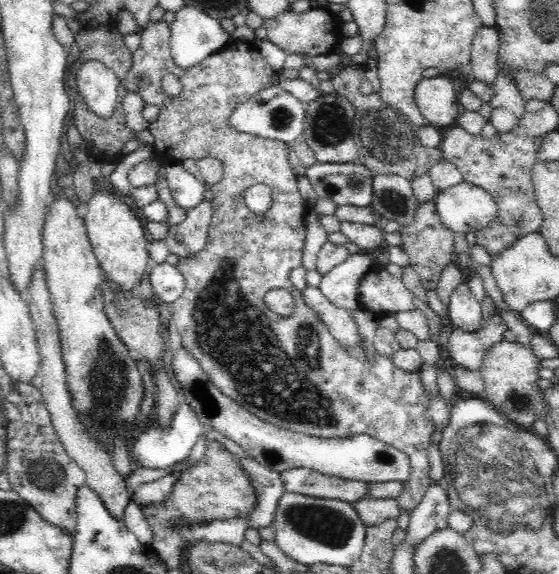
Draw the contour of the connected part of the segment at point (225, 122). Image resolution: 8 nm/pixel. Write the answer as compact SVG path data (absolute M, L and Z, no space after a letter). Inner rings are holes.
M164 19L149 22L140 34L141 44L134 51L133 69L129 71L127 79L123 79L121 86L125 91L137 92L145 105L157 105L161 110L159 118L151 122L148 128L154 135L153 147L158 160L166 165L173 161L200 160L209 156L218 159L224 167L223 180L209 187L213 192L210 201L213 217L207 229L205 245L201 251L183 257L176 265L183 274L186 288L179 299L172 303L169 325L179 332L183 348L199 362L211 383L259 419L313 437L343 438L353 433L366 433L406 453L412 470L404 490L395 498L403 510L417 507L432 481L427 449L436 427L426 416L432 393L426 390L418 371L409 373L399 369L393 363L394 355L381 355L375 349L369 358L366 348L362 346L363 340L351 347L340 345L315 311L304 302L301 292L289 281L289 271L301 266L307 211L298 189L298 176L290 164L289 146L277 139L267 142L265 138L235 131L229 124L233 111L241 103L273 85L275 70L263 60L260 51L247 47L247 43L233 43L231 49L213 53L193 67L183 69L175 64L171 52L170 25ZM167 73L179 79L182 86L179 95L171 96L163 92L163 77ZM145 77L149 85L139 87L138 81ZM257 183L263 183L273 191L270 211L262 218L253 216L244 201L245 189ZM272 289L285 289L291 294L293 311L287 317L277 317L266 304L265 294ZM297 327L299 347L293 347L293 335L297 343Z

